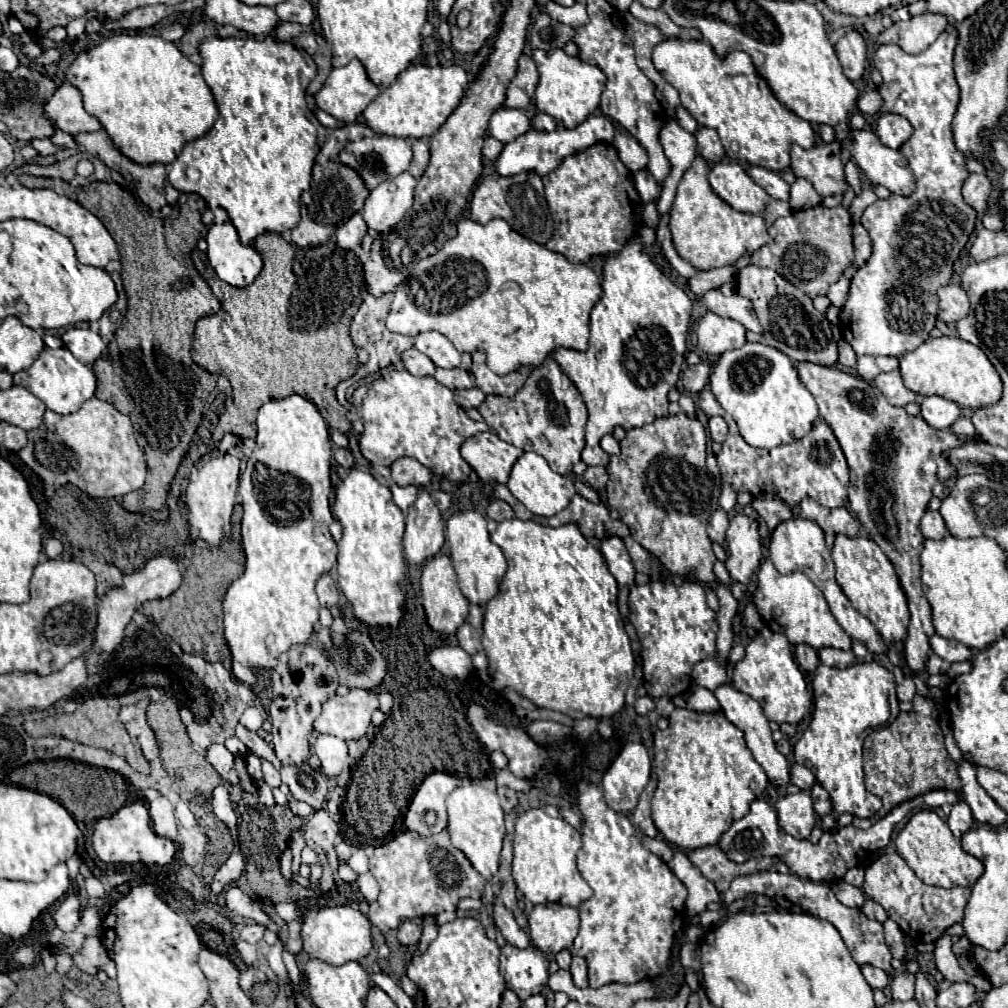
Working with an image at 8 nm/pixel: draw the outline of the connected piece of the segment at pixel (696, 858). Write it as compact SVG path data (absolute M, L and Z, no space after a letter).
M706 845L700 849L688 851L688 859L702 871L702 875L716 885L720 893L724 893L730 887L730 881L740 875L750 875L768 869L774 865L778 859L750 859L746 863L734 863L730 861L718 845Z

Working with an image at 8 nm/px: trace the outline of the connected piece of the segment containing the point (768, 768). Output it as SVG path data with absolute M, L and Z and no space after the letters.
M720 685L716 691L714 691L726 719L730 723L734 723L740 731L744 731L744 739L748 743L748 749L752 751L754 759L762 765L762 769L766 771L768 779L776 785L786 785L790 779L788 779L788 761L782 753L778 753L774 741L772 741L772 731L768 727L768 719L766 715L762 713L762 707L758 705L758 701L754 701L752 697L746 697L746 693L738 693L738 689L734 689L734 685Z

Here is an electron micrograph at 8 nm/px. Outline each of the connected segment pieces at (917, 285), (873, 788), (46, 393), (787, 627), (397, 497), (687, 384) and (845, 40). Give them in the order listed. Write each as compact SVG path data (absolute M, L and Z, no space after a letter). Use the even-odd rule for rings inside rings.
M944 31L926 51L918 55L908 55L898 45L880 45L874 53L874 67L882 73L884 79L878 87L884 99L880 113L898 113L906 117L914 127L912 137L900 147L900 151L916 177L916 189L908 197L892 193L888 199L878 199L864 211L860 219L872 237L872 255L862 267L858 267L856 275L852 277L848 299L840 311L840 333L852 345L856 355L900 357L908 351L914 351L930 337L930 331L934 329L938 317L938 289L950 283L954 263L958 261L960 251L968 243L970 233L976 225L976 211L966 205L962 197L962 185L970 175L966 161L982 159L982 155L962 153L960 149L956 149L952 137L952 119L960 101L960 91L954 79L956 43L958 39L952 33Z
M916 695L914 709L910 713L900 713L890 725L872 731L864 741L864 783L866 789L882 799L882 809L868 819L854 817L854 825L868 829L886 813L890 813L902 801L914 799L922 793L934 789L960 791L962 783L954 761L944 749L944 737L934 715L936 707L930 697Z
M66 347L60 349L44 349L38 359L32 363L30 369L20 371L14 375L14 385L20 385L34 393L44 405L60 415L68 415L80 409L84 401L88 401L96 391L96 377L94 371L86 365L82 365Z
M766 559L758 571L758 589L754 593L754 603L766 623L766 627L774 629L788 637L790 643L808 643L814 649L822 647L836 647L850 651L852 639L848 633L838 625L834 615L828 609L828 603L822 591L800 571L782 575L774 569L774 565Z
M390 485L390 491L392 491L392 497L394 497L394 503L396 503L404 513L408 513L408 507L416 501L418 487L414 487L414 485L408 485L408 487Z
M698 363L698 365L690 365L684 373L682 373L682 385L686 393L700 393L706 385L708 385L708 377L710 377L710 367L706 363Z
M850 31L842 39L838 39L834 49L836 49L838 59L842 63L844 75L850 81L860 79L864 73L864 67L866 67L866 41L864 41L864 37L856 31Z

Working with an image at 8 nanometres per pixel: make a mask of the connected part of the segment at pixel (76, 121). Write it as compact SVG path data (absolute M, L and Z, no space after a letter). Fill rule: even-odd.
M62 83L54 91L54 95L46 101L42 109L42 117L46 117L48 121L54 121L56 129L70 135L98 131L102 127L96 117L84 111L80 91L68 83Z

